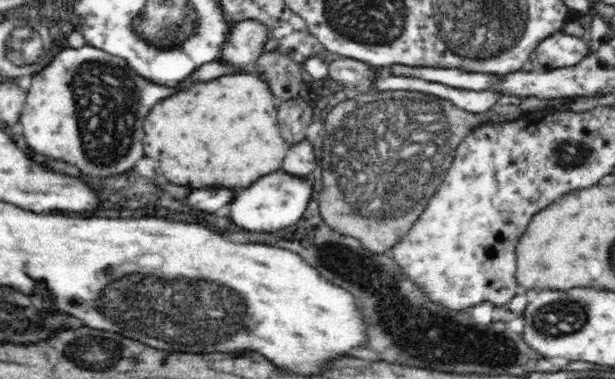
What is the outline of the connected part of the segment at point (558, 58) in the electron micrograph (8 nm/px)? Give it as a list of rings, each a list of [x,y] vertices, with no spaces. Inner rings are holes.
[[[555,32],[535,47],[533,58],[548,70],[572,67],[590,53],[584,38]]]

